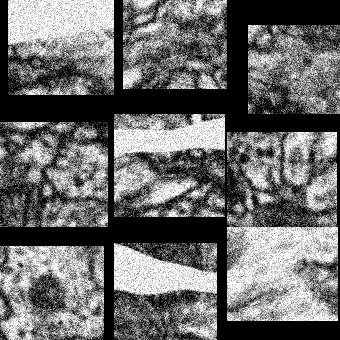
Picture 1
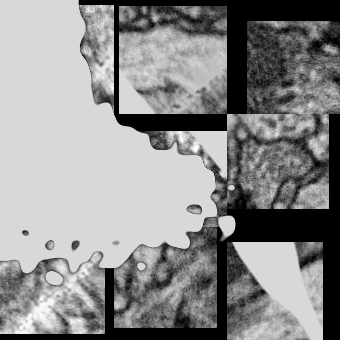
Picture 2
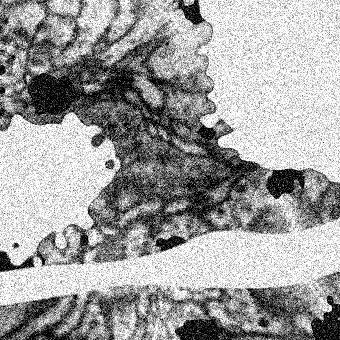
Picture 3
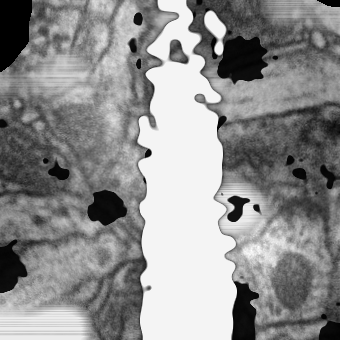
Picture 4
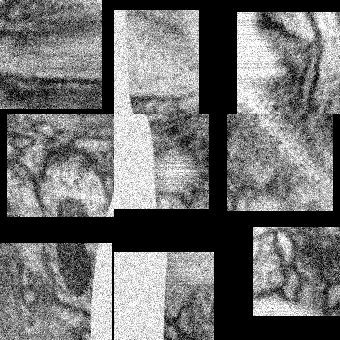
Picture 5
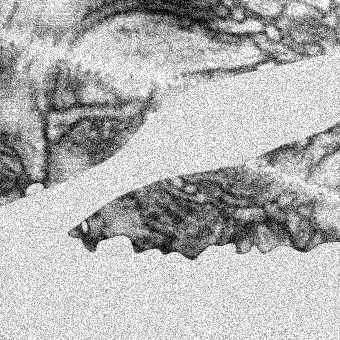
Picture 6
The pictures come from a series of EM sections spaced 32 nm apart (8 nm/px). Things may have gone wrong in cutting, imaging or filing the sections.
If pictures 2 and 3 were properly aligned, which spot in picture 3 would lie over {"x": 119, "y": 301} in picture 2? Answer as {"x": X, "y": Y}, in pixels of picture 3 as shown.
{"x": 45, "y": 67}

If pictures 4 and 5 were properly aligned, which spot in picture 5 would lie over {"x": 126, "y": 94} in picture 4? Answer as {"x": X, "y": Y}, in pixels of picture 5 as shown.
{"x": 319, "y": 92}

